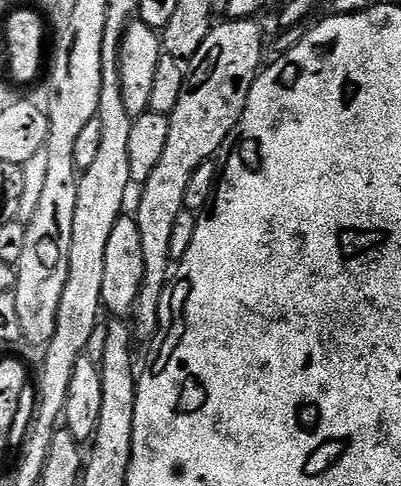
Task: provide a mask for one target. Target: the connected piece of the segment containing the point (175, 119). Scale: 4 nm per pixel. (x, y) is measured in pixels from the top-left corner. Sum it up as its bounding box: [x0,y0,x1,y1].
[133,18,264,336]

